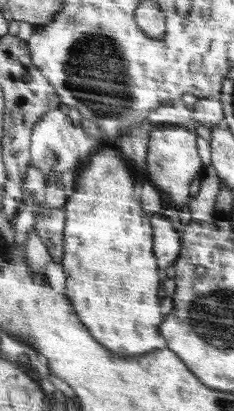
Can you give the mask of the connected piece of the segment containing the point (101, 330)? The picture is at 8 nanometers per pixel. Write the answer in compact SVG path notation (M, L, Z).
M110 149L98 151L90 157L84 167L76 171L74 192L68 197L64 208L66 229L63 241L65 254L62 261L66 273L66 295L69 302L78 307L82 323L86 323L90 331L94 331L94 339L98 339L98 343L106 343L110 351L126 357L166 347L164 337L160 337L158 333L162 323L162 313L158 303L160 275L158 275L156 257L152 253L152 227L140 207L140 201L134 197L132 189L134 183L126 163L116 151Z

